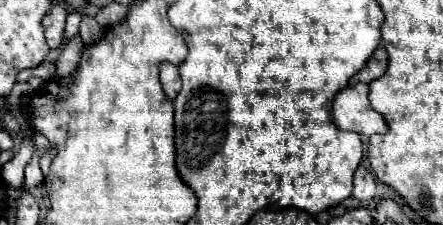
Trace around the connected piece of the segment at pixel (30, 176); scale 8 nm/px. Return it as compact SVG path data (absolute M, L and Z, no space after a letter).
M35 148L35 154L33 154L31 162L27 164L27 168L24 170L25 179L23 188L25 190L39 186L43 182L43 174L39 170L39 158L41 158L41 154L43 154L43 148Z

